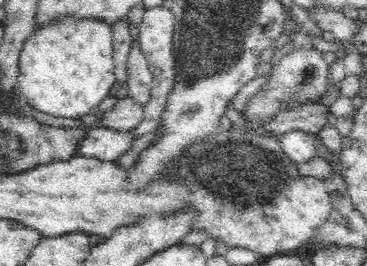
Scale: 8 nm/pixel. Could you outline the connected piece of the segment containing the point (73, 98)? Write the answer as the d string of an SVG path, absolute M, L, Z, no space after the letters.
M61 16L28 35L20 50L18 90L39 113L77 119L93 113L115 85L113 32L99 18Z

